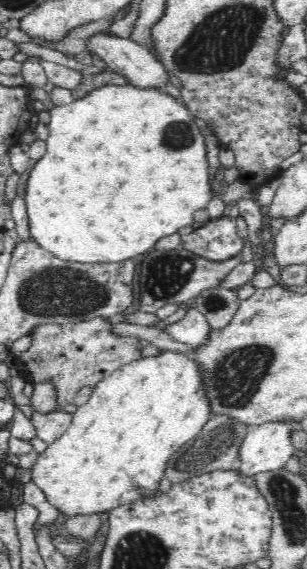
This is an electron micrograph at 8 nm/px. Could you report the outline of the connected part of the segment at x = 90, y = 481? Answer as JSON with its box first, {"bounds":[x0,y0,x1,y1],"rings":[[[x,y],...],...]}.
{"bounds":[29,351,211,519],"rings":[[[165,351],[154,357],[143,357],[135,362],[130,362],[116,368],[111,374],[101,377],[93,386],[93,392],[89,400],[82,406],[75,406],[69,426],[53,442],[47,443],[43,452],[37,453],[33,466],[29,468],[31,482],[43,492],[45,500],[59,512],[59,519],[71,516],[91,516],[113,510],[115,507],[131,504],[143,494],[154,494],[158,490],[159,481],[163,478],[166,465],[173,453],[189,440],[197,439],[200,430],[211,418],[208,410],[207,399],[204,397],[204,390],[200,384],[200,373],[194,362],[183,354]]]}

